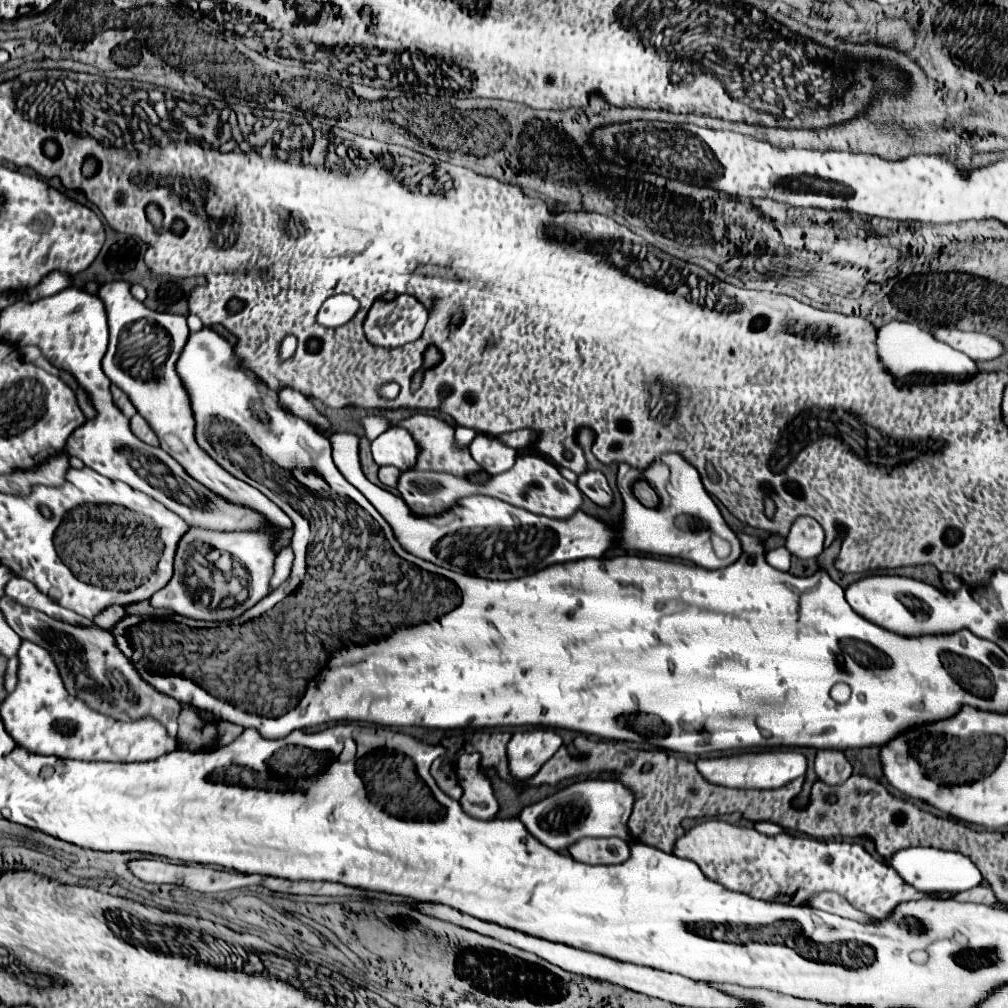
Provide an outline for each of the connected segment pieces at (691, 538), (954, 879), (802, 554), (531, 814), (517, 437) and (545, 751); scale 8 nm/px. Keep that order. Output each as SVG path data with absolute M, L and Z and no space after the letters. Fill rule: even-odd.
M664 454L660 460L664 464L668 464L668 468L670 468L670 484L666 486L666 490L670 494L670 504L660 506L654 512L648 512L648 508L642 508L642 504L638 500L632 500L632 496L622 494L622 500L624 500L624 514L622 514L622 526L620 526L620 544L622 546L618 546L618 548L626 550L626 552L634 550L640 554L682 558L682 560L688 560L706 570L726 568L732 562L736 562L742 552L740 540L730 530L730 526L722 518L718 506L704 490L696 468L678 454ZM710 528L712 528L712 532L710 532ZM712 534L718 534L720 538L730 542L732 552L728 558L718 558L714 554L712 542L710 542Z
M904 848L892 854L892 858L886 860L888 866L892 866L902 880L912 884L920 892L962 892L978 886L982 882L982 874L960 852L948 852L948 850L938 850L938 848Z
M800 516L794 520L790 534L786 538L786 548L790 554L798 558L816 558L824 550L824 530L822 526L810 518Z
M580 780L574 782L556 794L526 806L520 812L520 820L528 828L532 836L536 836L542 844L562 852L576 844L582 838L622 838L626 842L632 842L630 830L628 830L628 818L634 806L632 790L618 780Z
M516 430L514 432L508 432L508 434L502 434L500 440L502 440L504 444L520 450L520 448L528 448L528 444L532 442L532 436L534 436L534 434L528 432L528 430Z
M549 727L535 728L529 732L517 731L507 744L510 774L516 778L514 788L522 790L526 778L536 776L546 760L550 760L562 746L562 738Z

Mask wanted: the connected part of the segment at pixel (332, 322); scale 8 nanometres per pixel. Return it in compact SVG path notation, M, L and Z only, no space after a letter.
M338 294L322 304L318 312L318 322L326 328L338 328L346 324L356 312L358 312L358 300L350 294Z

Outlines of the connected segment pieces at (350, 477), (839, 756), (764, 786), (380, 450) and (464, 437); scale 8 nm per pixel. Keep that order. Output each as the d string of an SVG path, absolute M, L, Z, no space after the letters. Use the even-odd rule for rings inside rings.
M338 432L330 436L330 442L336 468L384 516L402 548L422 560L434 562L436 566L444 566L448 570L464 574L476 574L488 580L514 580L544 570L552 564L572 562L580 558L602 558L612 548L610 524L602 520L588 520L588 514L584 514L582 510L566 520L554 520L488 496L468 496L464 504L456 504L452 508L454 520L450 524L436 526L434 522L430 522L430 518L412 514L400 496L372 484L362 474L356 434ZM474 540L482 540L482 548L474 546L478 544Z
M820 750L816 754L814 770L818 780L822 780L828 786L840 786L852 776L852 766L846 760L844 752L836 750Z
M774 750L774 752L748 752L734 756L699 758L696 767L708 782L718 786L736 789L768 790L786 786L806 772L806 758L794 750Z
M392 426L372 442L372 456L378 466L396 466L400 472L416 466L420 448L406 428Z
M464 426L455 428L456 446L460 446L460 448L468 448L468 446L472 444L474 438L476 438L476 430L472 430L472 428L464 428Z

